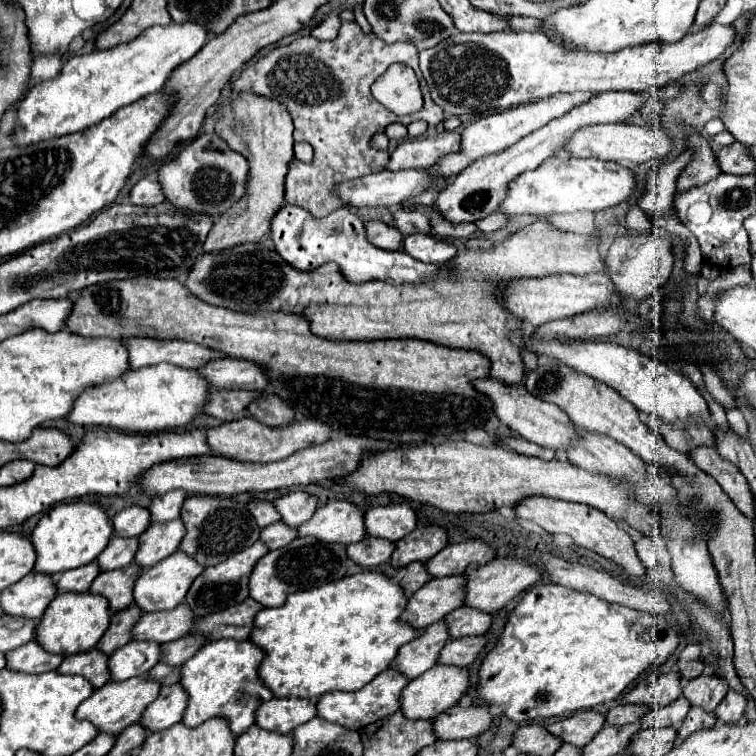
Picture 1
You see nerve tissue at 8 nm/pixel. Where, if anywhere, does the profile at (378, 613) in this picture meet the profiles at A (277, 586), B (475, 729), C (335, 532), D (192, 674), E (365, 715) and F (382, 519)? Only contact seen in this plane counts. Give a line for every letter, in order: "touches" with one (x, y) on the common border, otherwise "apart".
A: touches (304, 590)
B: apart
C: apart
D: touches (260, 665)
E: touches (355, 690)
F: apart

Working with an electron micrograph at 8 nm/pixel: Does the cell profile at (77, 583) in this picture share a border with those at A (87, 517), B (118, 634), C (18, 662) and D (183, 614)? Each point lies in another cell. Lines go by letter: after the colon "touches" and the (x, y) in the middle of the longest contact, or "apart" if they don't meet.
A: touches (73, 568)
B: apart
C: apart
D: apart

